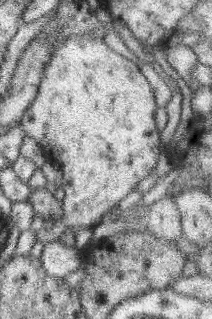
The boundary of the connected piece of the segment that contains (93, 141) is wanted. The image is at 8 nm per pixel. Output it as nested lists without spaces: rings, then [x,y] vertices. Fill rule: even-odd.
[[[79,34],[59,44],[41,77],[35,99],[24,111],[22,129],[34,138],[46,158],[60,165],[64,194],[62,224],[58,222],[45,235],[52,241],[64,228],[91,228],[100,217],[123,201],[135,186],[152,174],[162,150],[156,127],[156,99],[150,83],[129,59],[129,53],[116,53],[103,39]]]

